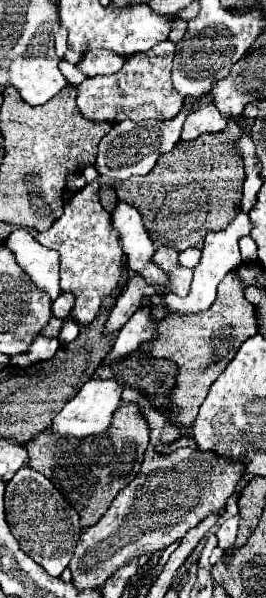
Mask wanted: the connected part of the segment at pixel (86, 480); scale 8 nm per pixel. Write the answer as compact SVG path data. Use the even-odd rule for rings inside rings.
M124 402L116 410L112 426L100 434L88 438L62 438L52 428L46 428L24 446L28 448L28 466L52 480L60 494L80 514L82 526L88 528L106 514L116 494L136 478L148 448L148 436L150 426L142 416L140 406Z

